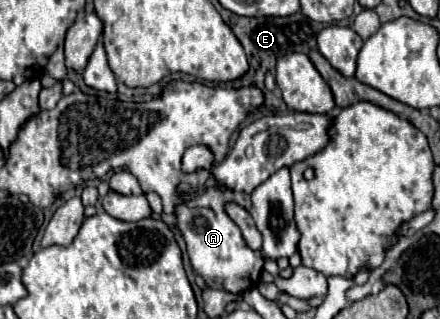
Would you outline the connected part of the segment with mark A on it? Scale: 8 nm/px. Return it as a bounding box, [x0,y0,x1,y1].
[177,186,265,293]

